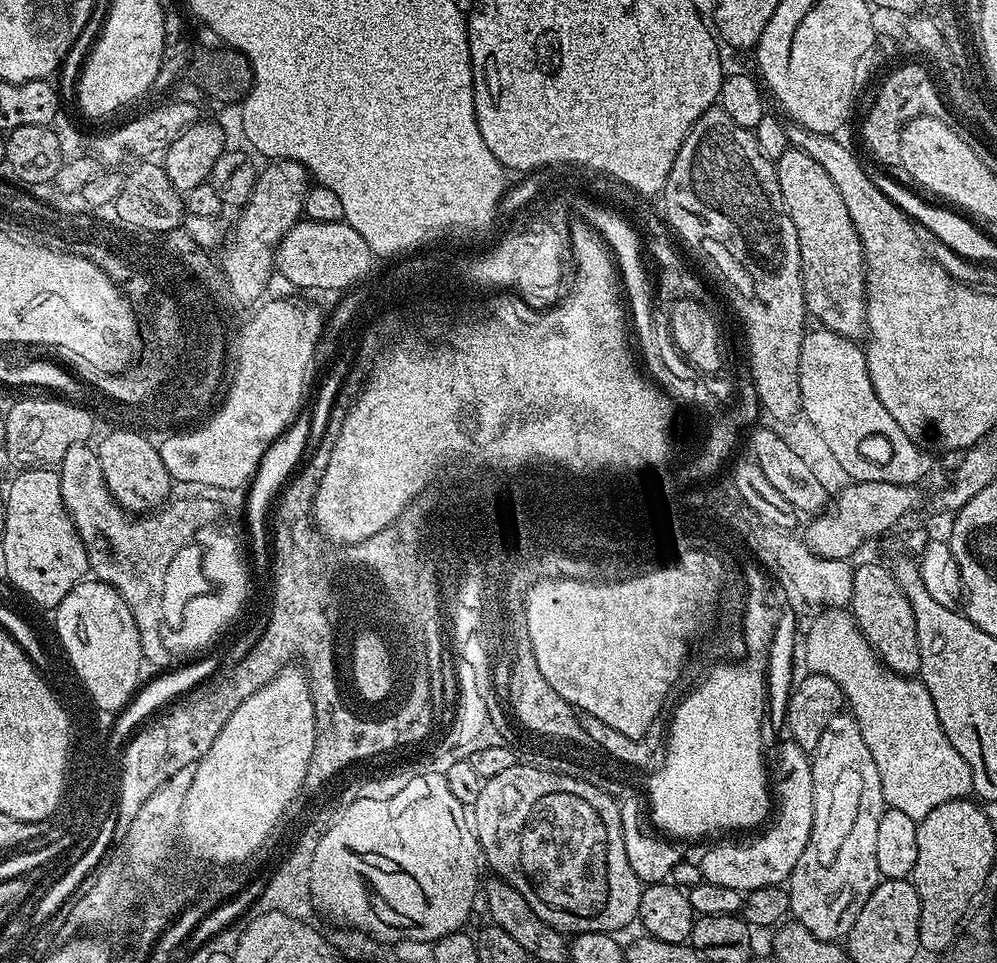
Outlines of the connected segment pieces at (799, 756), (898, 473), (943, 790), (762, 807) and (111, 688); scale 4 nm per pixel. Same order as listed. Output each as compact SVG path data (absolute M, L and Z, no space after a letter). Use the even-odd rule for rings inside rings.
M784 738L779 741L774 756L774 796L778 801L774 819L763 829L764 836L758 837L753 844L716 844L706 849L698 863L701 877L707 883L730 886L730 890L747 894L762 886L783 885L794 866L798 866L798 858L802 858L802 850L806 850L806 842L810 842L810 830L814 826L814 782L810 752L798 746L798 742Z
M819 326L805 331L800 355L800 402L803 419L808 419L816 427L818 435L824 439L828 452L844 464L853 481L877 480L891 484L921 483L920 479L932 468L932 460L925 449L911 440L894 422L890 410L882 406L874 386L870 382L865 349L859 348L856 340L832 332ZM869 442L886 442L890 457L885 465L879 465L864 455L863 447Z
M825 607L809 634L811 640L802 650L807 671L838 682L850 715L858 722L878 766L887 807L902 810L902 814L919 822L942 802L973 795L970 766L946 738L930 690L919 679L899 676L887 668L866 642L851 611Z
M716 673L684 704L676 716L676 723L669 727L668 749L662 766L647 777L646 804L652 807L652 820L661 833L672 838L708 836L727 828L763 825L769 819L774 808L774 796L770 791L769 769L768 772L764 769L766 751L760 746L759 714L760 706L748 706L740 700L740 676L719 676Z
M85 578L62 598L62 602L54 610L56 616L56 636L64 647L64 652L72 662L72 668L77 676L84 681L88 696L104 712L116 712L127 709L133 696L142 684L140 667L145 667L146 661L142 654L142 642L138 638L138 626L134 626L134 614L130 614L130 606L126 606L118 590L109 584L103 584L95 578Z

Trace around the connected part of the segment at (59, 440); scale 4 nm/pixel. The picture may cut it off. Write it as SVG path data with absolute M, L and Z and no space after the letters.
M30 394L25 400L16 400L12 409L4 416L4 448L14 463L20 464L21 469L43 468L45 466L59 465L66 454L66 450L75 443L82 443L89 439L92 432L93 413L87 407L80 407L79 404L63 398L53 398L48 394Z

